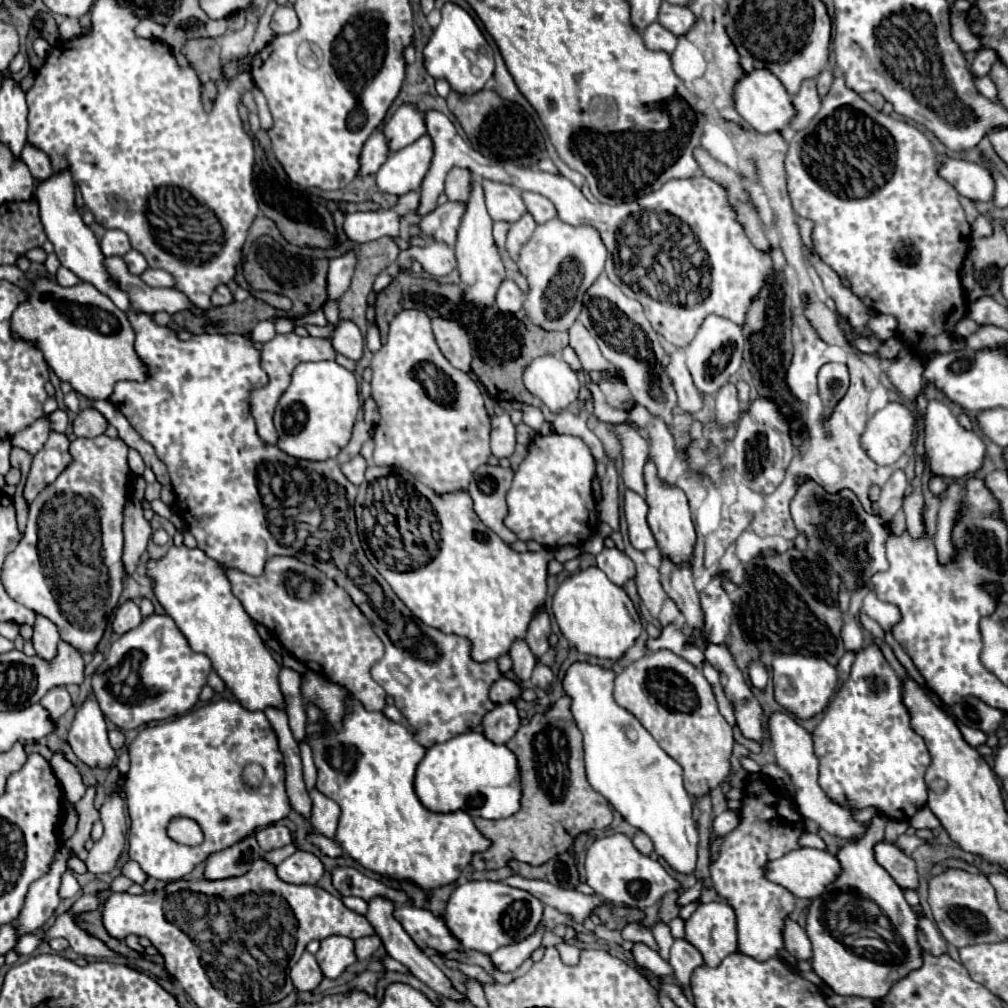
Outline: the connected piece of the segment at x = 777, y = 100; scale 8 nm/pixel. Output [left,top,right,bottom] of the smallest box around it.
[734,70,796,134]

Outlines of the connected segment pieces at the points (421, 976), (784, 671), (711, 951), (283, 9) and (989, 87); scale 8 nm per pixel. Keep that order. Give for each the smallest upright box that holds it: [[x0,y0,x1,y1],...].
[[366,898,466,1002],[772,654,838,720],[686,902,738,966],[270,4,298,34],[974,76,1000,104]]

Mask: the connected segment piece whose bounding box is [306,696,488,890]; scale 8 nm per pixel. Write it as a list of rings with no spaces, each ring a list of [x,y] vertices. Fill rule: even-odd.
[[[354,696],[346,698],[346,716],[340,730],[334,730],[330,724],[326,724],[324,712],[312,702],[308,704],[306,716],[306,742],[312,748],[318,770],[316,788],[324,796],[332,798],[342,810],[334,840],[350,858],[360,862],[364,868],[390,878],[412,880],[420,888],[428,890],[456,882],[460,872],[470,864],[472,854],[488,848],[488,840],[476,830],[472,818],[466,812],[456,810],[448,814],[436,814],[418,800],[414,792],[414,770],[424,758],[426,748],[414,740],[412,730],[392,722],[382,712],[366,710]]]

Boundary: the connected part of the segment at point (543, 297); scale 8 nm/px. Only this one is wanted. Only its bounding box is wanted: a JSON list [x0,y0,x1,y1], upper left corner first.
[518,218,606,330]

